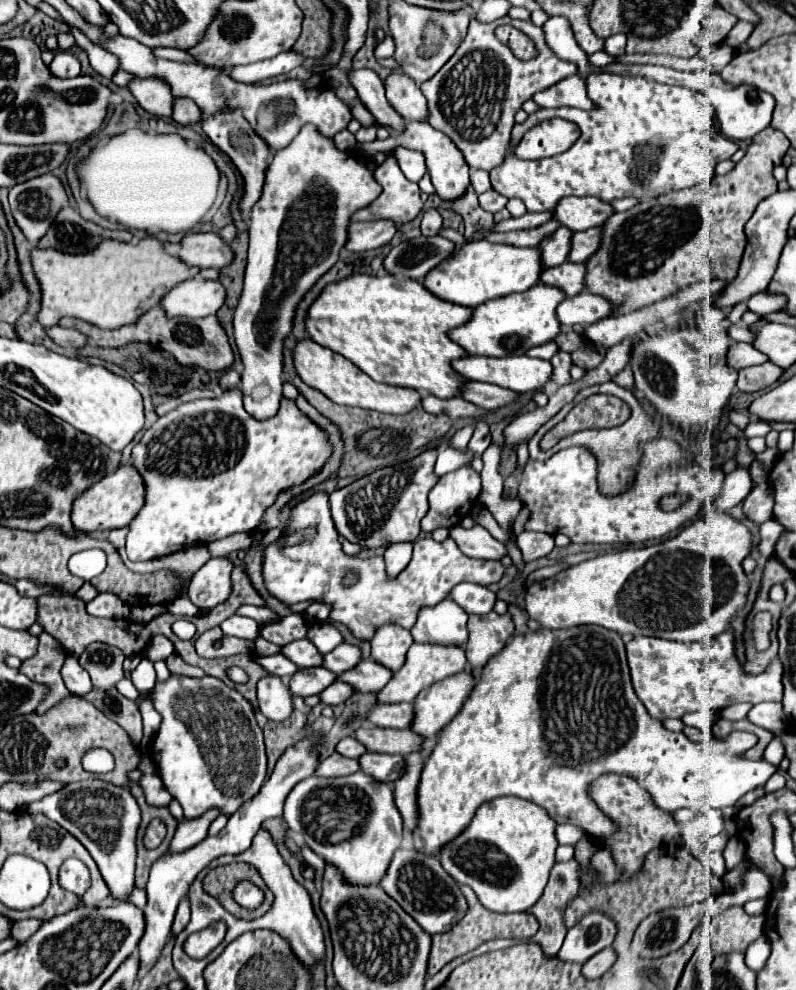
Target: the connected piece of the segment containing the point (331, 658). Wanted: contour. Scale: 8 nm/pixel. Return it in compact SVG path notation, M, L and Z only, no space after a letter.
M339 645L329 655L325 655L327 669L333 669L335 673L345 673L361 663L361 649L357 645Z

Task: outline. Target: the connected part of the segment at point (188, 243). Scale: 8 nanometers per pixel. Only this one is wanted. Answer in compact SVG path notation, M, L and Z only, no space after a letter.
M193 233L181 241L181 261L187 265L205 269L223 269L233 263L231 247L217 233Z

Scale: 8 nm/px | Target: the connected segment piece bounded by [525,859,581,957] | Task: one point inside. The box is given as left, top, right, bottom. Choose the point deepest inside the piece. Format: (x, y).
(563, 885)

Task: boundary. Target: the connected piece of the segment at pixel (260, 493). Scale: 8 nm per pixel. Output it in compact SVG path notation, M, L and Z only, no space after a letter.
M239 387L225 389L223 395L215 399L199 399L179 405L159 417L133 449L133 465L145 479L147 503L129 525L129 559L149 561L195 545L207 545L233 533L257 531L265 511L277 501L277 495L317 475L331 457L331 451L327 433L287 397L281 397L277 415L263 421L245 411Z

